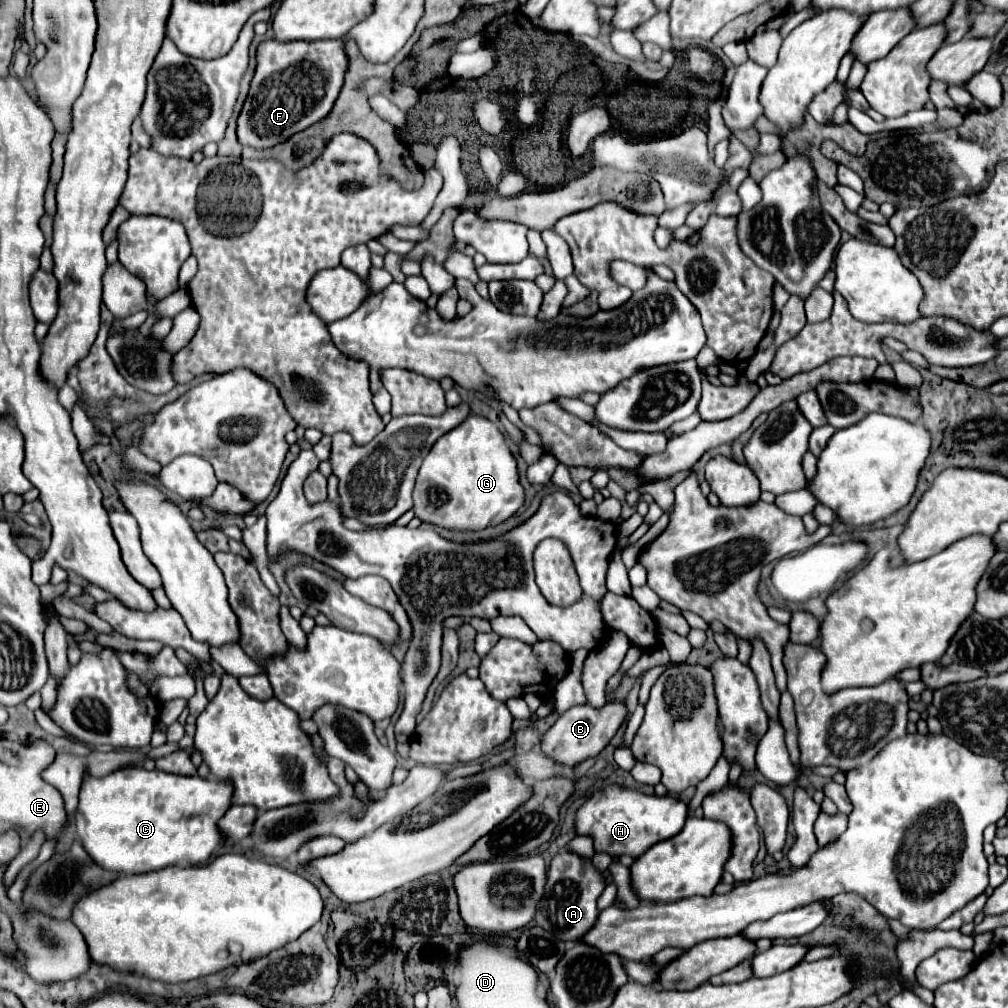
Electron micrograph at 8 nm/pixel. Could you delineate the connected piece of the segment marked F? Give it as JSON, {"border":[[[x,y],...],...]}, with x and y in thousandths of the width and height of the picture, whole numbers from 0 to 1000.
{"border":[[[261,41],[255,49],[255,68],[247,94],[235,118],[235,136],[239,144],[271,146],[289,134],[318,120],[330,108],[346,68],[342,41]]]}

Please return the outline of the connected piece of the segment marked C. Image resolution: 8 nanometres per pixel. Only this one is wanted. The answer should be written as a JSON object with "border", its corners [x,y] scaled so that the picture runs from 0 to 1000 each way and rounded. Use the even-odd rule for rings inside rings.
{"border":[[[140,761],[116,763],[102,773],[86,771],[78,789],[78,803],[74,809],[76,830],[96,858],[114,866],[142,866],[156,864],[168,858],[197,858],[203,856],[221,836],[217,813],[229,801],[231,777],[219,773],[201,773],[197,769],[170,769],[158,763],[146,765]]]}

